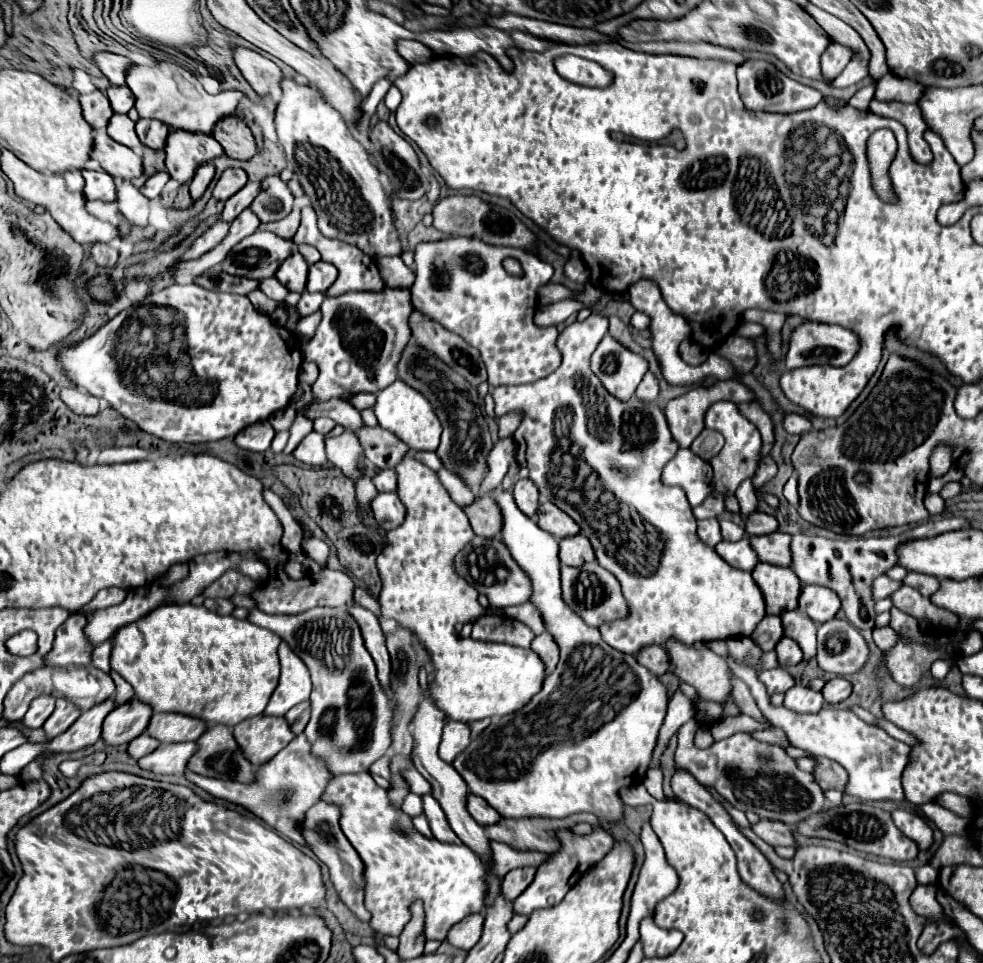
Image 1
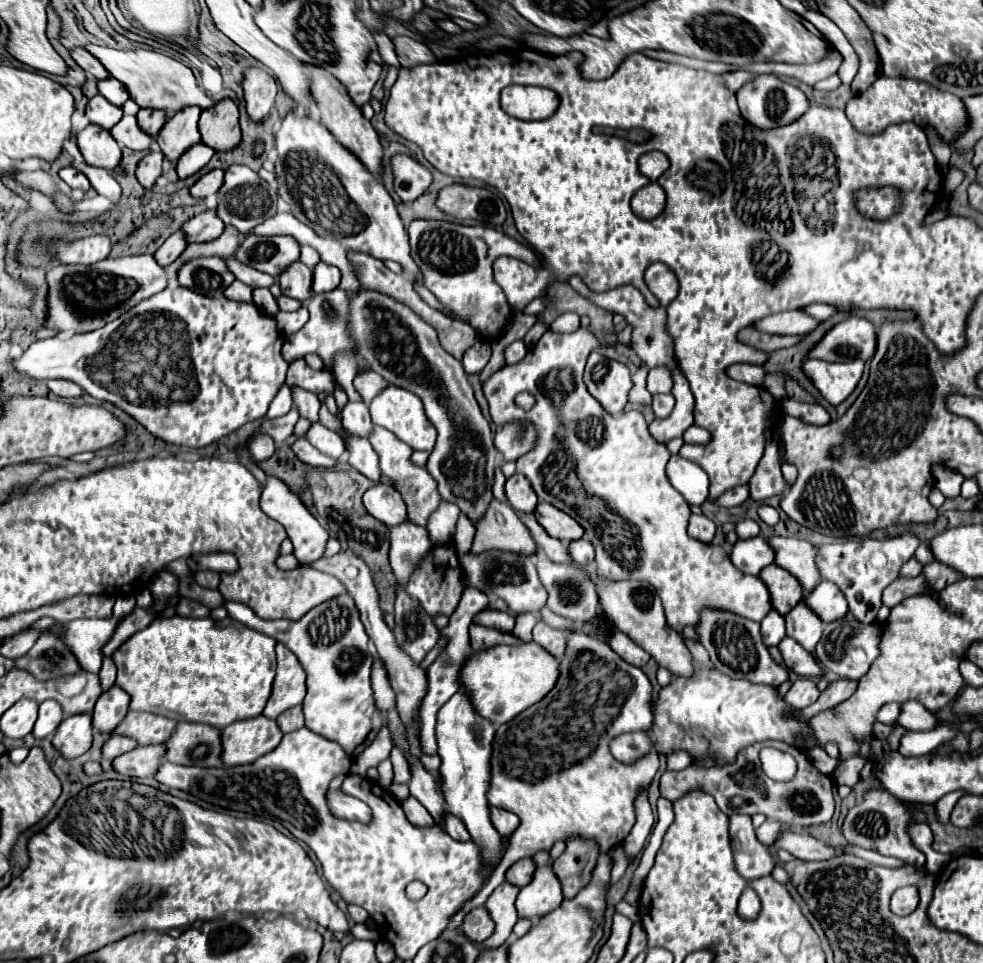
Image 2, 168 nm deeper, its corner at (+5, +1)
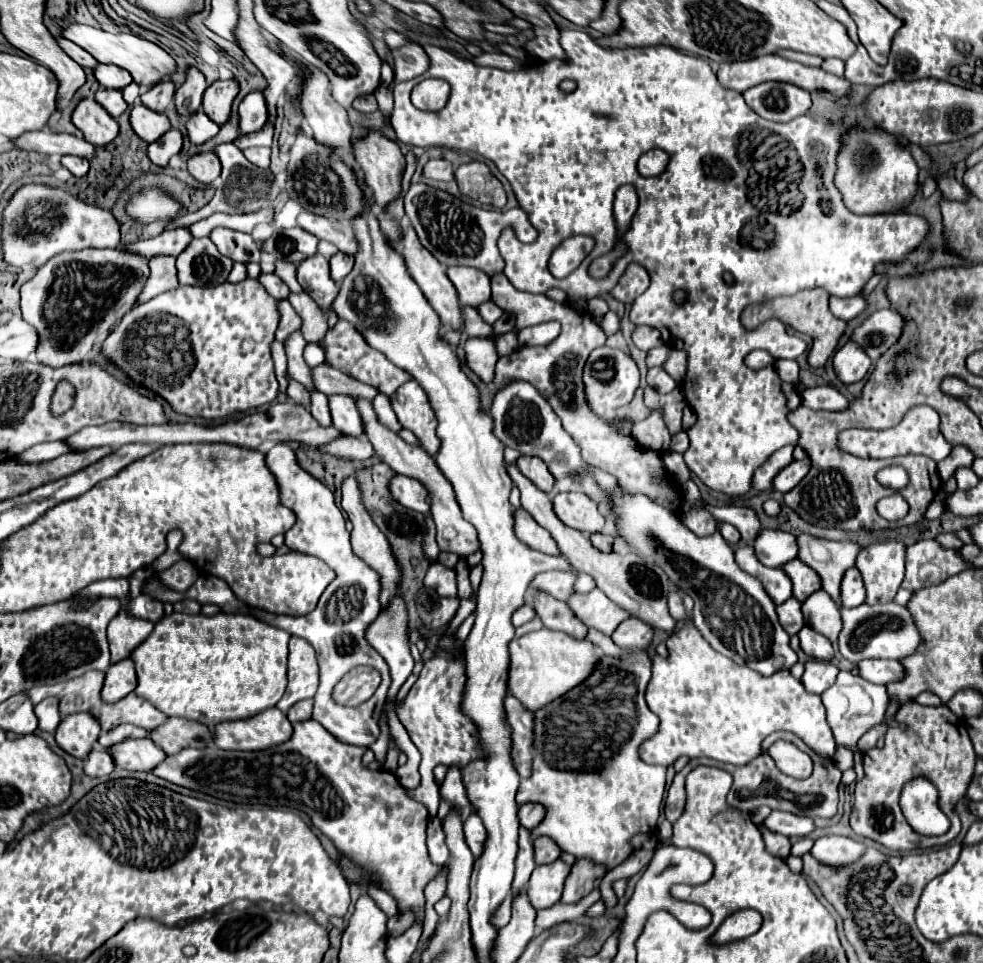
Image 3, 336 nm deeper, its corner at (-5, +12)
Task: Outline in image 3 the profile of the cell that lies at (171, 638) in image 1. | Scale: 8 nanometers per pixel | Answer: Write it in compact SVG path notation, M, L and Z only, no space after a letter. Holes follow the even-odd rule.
M173 612L171 616L165 616L155 624L147 640L143 640L131 652L131 660L135 662L139 680L135 688L137 696L149 700L155 708L159 708L167 716L199 720L209 728L225 720L241 720L255 716L265 708L273 708L277 702L279 702L277 708L287 712L295 702L313 698L319 684L319 668L311 644L295 636L291 636L289 640L289 634L285 630L269 626L267 622L261 622L251 614L219 612L215 616L205 614L191 616Z

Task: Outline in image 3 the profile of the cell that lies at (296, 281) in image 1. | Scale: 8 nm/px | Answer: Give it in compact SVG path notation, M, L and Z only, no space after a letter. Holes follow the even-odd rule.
M315 254L303 262L297 264L297 280L303 286L303 290L328 313L327 323L329 329L337 324L337 314L331 308L333 296L337 296L337 284L329 276L329 262Z

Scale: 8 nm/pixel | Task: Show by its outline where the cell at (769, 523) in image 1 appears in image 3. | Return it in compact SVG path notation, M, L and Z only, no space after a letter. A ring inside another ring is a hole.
M709 506L709 512L719 520L719 522L729 522L733 524L739 532L741 532L741 538L751 544L759 530L761 530L761 524L759 524L759 518L757 518L757 512L747 508L747 506L723 506L723 508L713 508Z

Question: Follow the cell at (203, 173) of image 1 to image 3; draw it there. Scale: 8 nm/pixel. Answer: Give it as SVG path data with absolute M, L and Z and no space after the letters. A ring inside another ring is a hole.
M197 112L197 116L193 116L193 120L187 120L187 136L193 144L205 144L211 138L215 138L219 132L219 126L213 124L205 112Z

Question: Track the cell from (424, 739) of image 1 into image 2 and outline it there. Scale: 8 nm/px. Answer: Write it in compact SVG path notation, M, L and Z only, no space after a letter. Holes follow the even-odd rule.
M339 551L339 553L331 555L331 557L323 557L321 561L311 563L311 567L335 575L343 583L343 587L349 591L349 595L355 599L355 605L357 605L357 609L361 613L361 621L365 625L365 631L367 631L371 643L375 645L377 657L383 661L387 677L391 679L391 687L395 687L397 711L399 711L403 723L409 723L413 711L421 705L423 697L427 695L427 675L425 675L425 669L415 665L413 659L407 659L407 655L403 655L403 651L399 651L399 645L395 643L395 637L393 637L391 629L387 627L387 623L383 619L383 609L379 605L379 591L377 591L377 587L373 583L371 569L367 567L367 563L363 563L363 559L359 555L355 555L351 551Z

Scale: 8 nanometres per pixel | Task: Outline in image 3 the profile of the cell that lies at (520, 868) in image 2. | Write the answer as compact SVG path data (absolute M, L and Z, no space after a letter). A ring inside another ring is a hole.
M547 836L535 838L533 850L535 850L535 864L549 864L549 862L557 860L559 854L561 854L557 844L553 844L553 840L549 840Z

